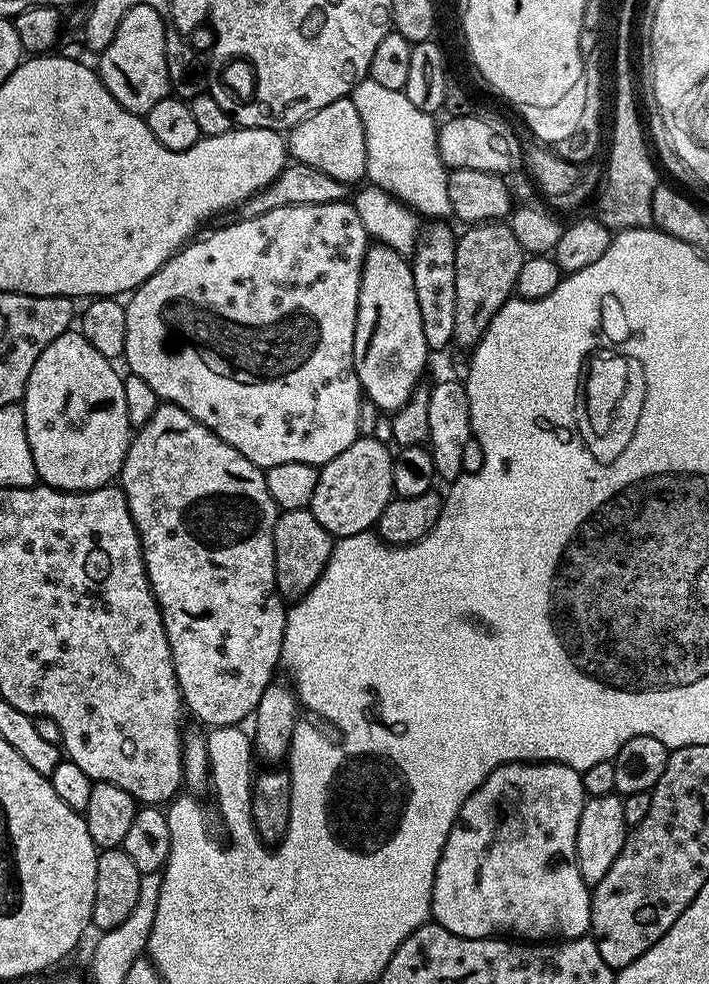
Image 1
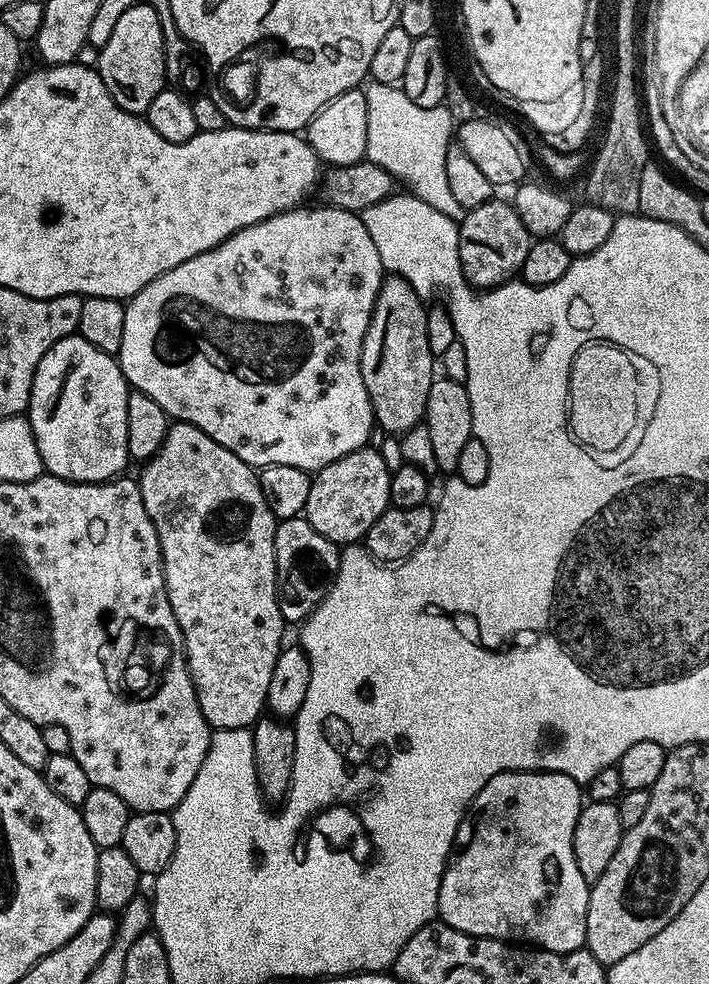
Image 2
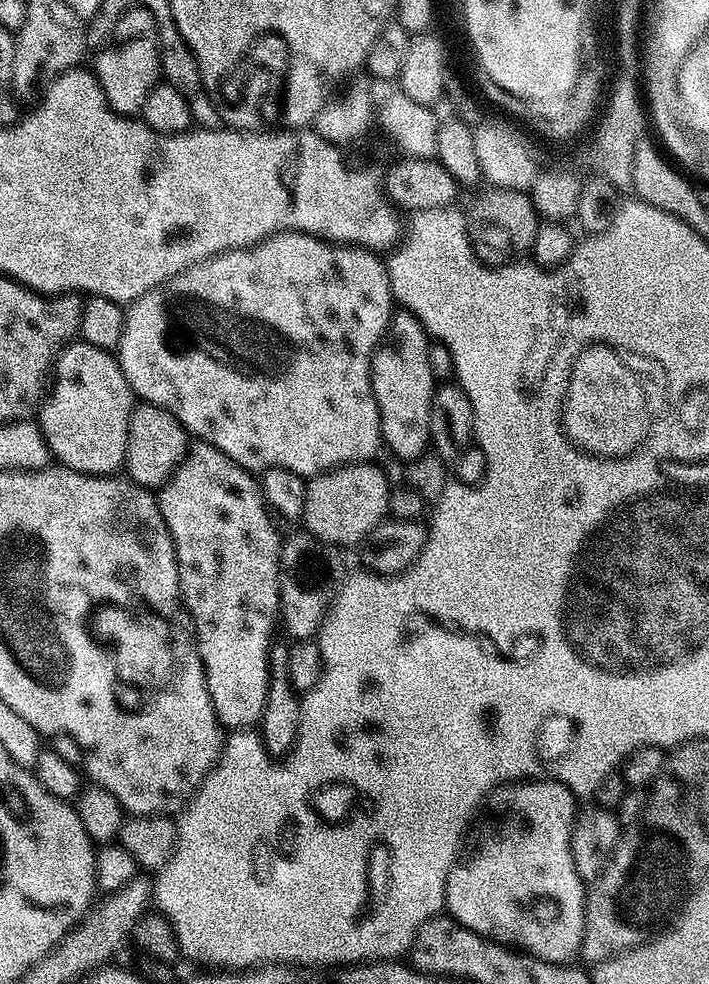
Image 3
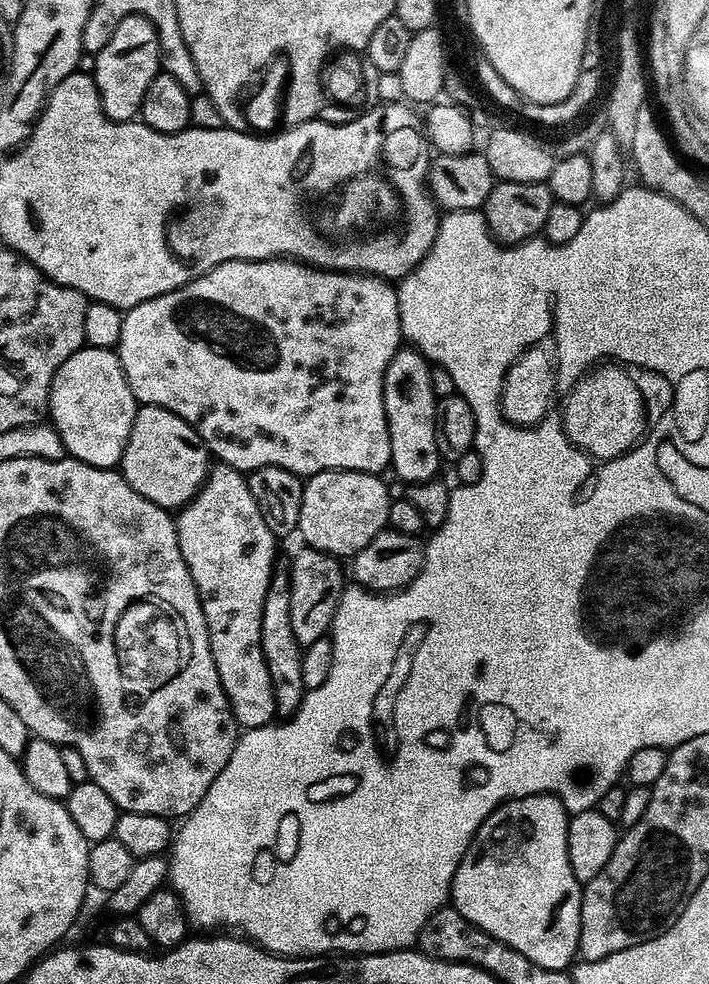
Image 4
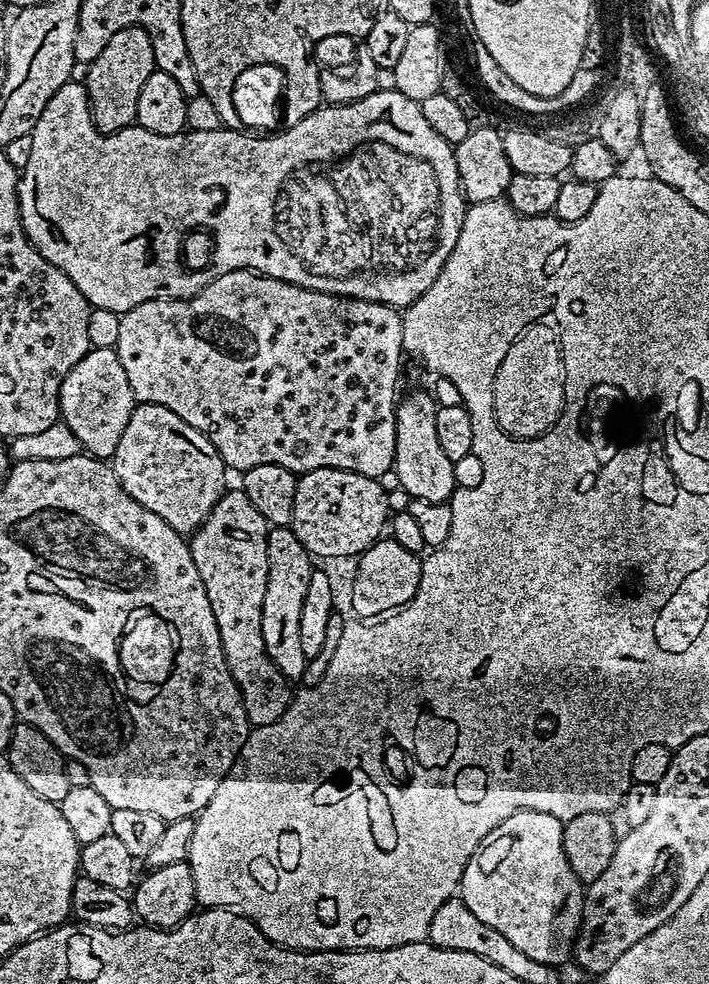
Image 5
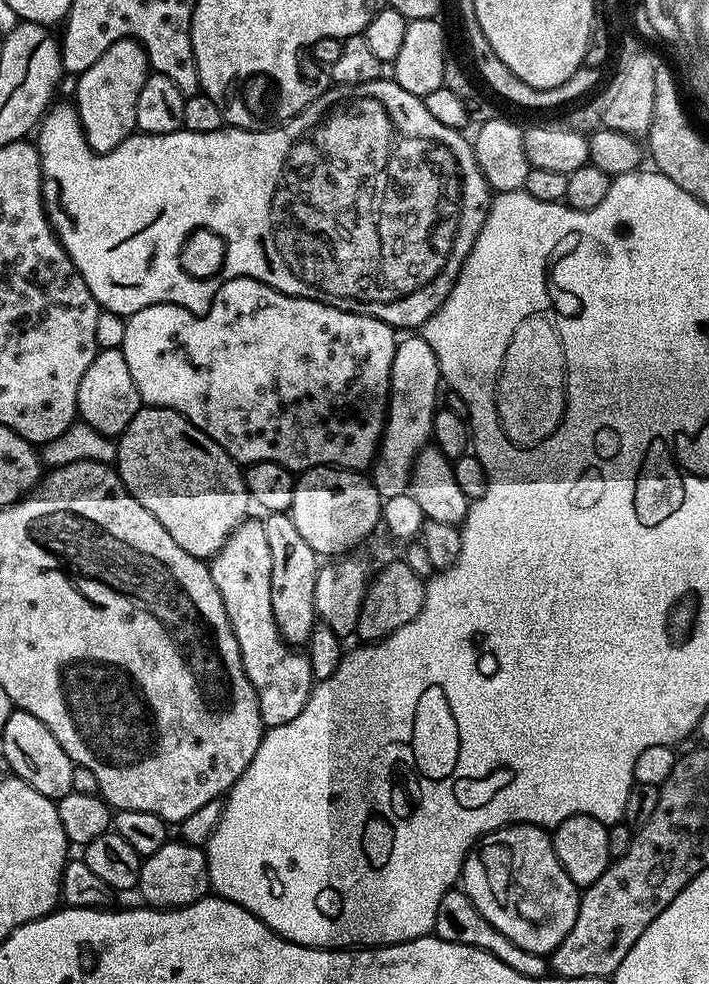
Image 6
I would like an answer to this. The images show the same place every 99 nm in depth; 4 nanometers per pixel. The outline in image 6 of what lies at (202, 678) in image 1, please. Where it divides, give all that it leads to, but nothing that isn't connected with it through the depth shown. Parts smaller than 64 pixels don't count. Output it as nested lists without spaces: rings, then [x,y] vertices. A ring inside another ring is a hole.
[[[246,518],[226,538],[226,542],[211,557],[210,567],[214,586],[218,586],[218,594],[222,594],[222,606],[226,606],[226,618],[232,627],[234,638],[238,638],[238,650],[242,654],[242,666],[246,670],[246,678],[250,678],[250,686],[254,686],[254,694],[258,698],[258,710],[262,714],[265,729],[281,728],[286,722],[298,718],[306,706],[308,696],[314,687],[312,671],[307,655],[299,647],[293,646],[284,639],[274,622],[274,609],[270,606],[270,570],[271,558],[269,543],[263,529],[263,519]]]

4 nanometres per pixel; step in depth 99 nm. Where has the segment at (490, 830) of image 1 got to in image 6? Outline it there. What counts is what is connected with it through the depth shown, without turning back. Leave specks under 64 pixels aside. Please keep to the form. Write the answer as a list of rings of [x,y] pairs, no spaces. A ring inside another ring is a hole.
[[[509,824],[507,828],[498,828],[481,836],[464,863],[462,890],[470,902],[478,906],[482,918],[486,918],[490,926],[506,934],[514,946],[522,946],[522,950],[530,950],[542,957],[547,957],[566,934],[570,934],[580,909],[581,889],[576,887],[570,874],[562,870],[562,862],[558,862],[558,854],[554,854],[551,835],[534,824]]]

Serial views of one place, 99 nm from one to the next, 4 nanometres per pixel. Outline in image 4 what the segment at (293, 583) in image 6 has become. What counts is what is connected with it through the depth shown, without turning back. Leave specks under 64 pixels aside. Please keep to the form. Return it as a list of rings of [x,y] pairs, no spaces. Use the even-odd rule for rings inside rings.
[[[275,569],[270,578],[270,586],[266,590],[266,602],[262,602],[260,641],[262,654],[266,658],[266,670],[270,670],[270,686],[274,690],[276,716],[280,718],[293,716],[298,706],[302,706],[306,689],[302,682],[304,648],[298,642],[298,638],[294,638],[294,630],[290,627],[290,578],[287,569]]]

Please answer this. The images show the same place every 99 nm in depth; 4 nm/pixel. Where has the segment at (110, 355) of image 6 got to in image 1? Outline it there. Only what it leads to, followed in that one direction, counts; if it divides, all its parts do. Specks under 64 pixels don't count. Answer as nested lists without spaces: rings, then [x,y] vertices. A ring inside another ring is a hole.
[[[78,330],[63,332],[61,336],[54,338],[54,342],[50,342],[50,346],[46,346],[46,350],[42,350],[42,354],[38,354],[38,362],[34,362],[34,370],[30,370],[30,378],[24,391],[22,407],[24,410],[26,438],[28,439],[30,454],[34,458],[36,474],[41,485],[58,488],[61,492],[89,492],[95,488],[109,487],[119,477],[120,467],[124,464],[124,455],[128,449],[130,425],[126,414],[124,376],[121,373],[116,373],[116,367],[117,365],[113,361],[102,358],[102,354],[98,354],[98,350],[94,350],[94,346],[90,346],[90,342],[86,342],[86,338]]]

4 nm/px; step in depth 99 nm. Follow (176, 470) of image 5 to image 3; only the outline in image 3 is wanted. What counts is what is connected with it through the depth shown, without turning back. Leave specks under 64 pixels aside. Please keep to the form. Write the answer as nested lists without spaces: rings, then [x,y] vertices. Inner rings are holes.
[[[140,402],[133,407],[128,423],[128,437],[122,465],[127,479],[134,484],[140,484],[149,490],[159,490],[174,474],[174,470],[182,463],[188,453],[190,443],[189,433],[170,414],[170,410],[158,407],[157,404]]]

